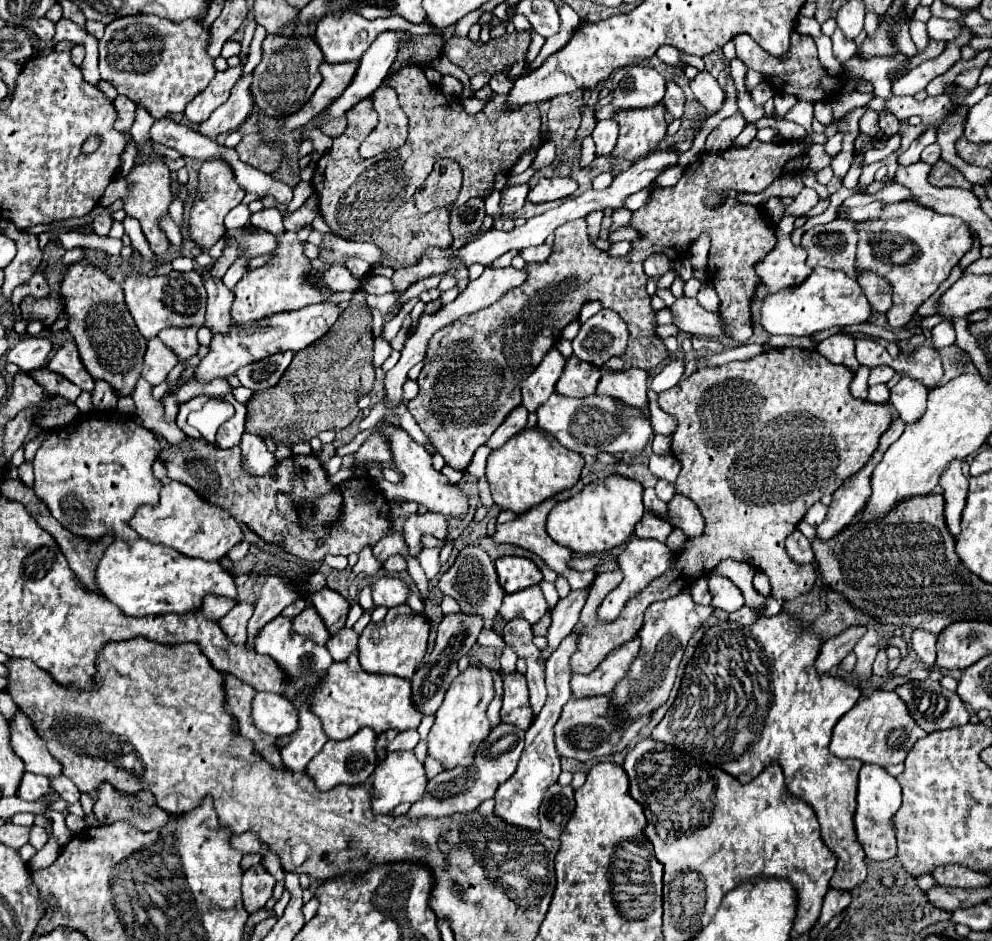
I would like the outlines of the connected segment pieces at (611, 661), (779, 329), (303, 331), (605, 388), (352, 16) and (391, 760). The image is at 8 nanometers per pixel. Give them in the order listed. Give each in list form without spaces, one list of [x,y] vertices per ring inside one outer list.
[[[640,637],[626,641],[624,645],[618,645],[604,657],[604,661],[594,669],[590,675],[574,675],[572,677],[572,695],[592,697],[592,695],[610,695],[612,689],[626,677],[632,659],[636,659],[636,653],[640,653]]]
[[[814,269],[800,285],[792,289],[780,289],[780,293],[768,293],[760,305],[760,325],[770,335],[812,335],[832,327],[848,327],[868,321],[872,309],[856,279],[846,277],[844,271]]]
[[[316,303],[316,305],[308,305],[306,309],[276,313],[272,317],[264,317],[254,323],[232,325],[232,329],[228,333],[224,333],[224,337],[216,337],[216,335],[212,337],[210,353],[198,363],[192,379],[200,381],[200,383],[208,383],[218,377],[228,379],[230,375],[236,375],[236,371],[240,367],[260,361],[268,355],[274,355],[280,351],[296,353],[296,351],[312,345],[314,341],[318,341],[324,333],[328,333],[328,329],[334,325],[338,315],[340,315],[340,311],[334,303]]]
[[[626,369],[626,371],[602,371],[602,379],[598,383],[598,393],[612,395],[626,405],[642,409],[646,403],[646,371],[642,369]]]
[[[330,13],[324,19],[318,21],[316,25],[316,43],[320,45],[322,53],[324,53],[324,61],[326,63],[344,63],[344,61],[360,61],[360,57],[364,55],[364,51],[372,45],[372,41],[382,33],[382,31],[409,31],[413,35],[426,35],[433,31],[438,31],[442,35],[442,30],[437,29],[434,25],[428,22],[422,24],[412,24],[404,21],[402,17],[388,17],[388,19],[374,19],[368,21],[356,13]]]
[[[396,751],[396,753],[388,753],[376,767],[376,771],[372,773],[372,781],[370,781],[370,795],[372,795],[372,811],[378,813],[392,813],[394,807],[398,807],[400,803],[408,801],[414,803],[424,795],[426,789],[426,775],[424,775],[424,765],[418,763],[418,759],[414,757],[412,751]]]

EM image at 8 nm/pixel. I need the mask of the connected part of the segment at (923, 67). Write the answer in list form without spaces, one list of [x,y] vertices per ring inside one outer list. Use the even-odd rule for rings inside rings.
[[[966,27],[966,31],[964,31],[958,39],[954,39],[952,43],[948,43],[948,47],[946,47],[944,53],[940,53],[936,59],[924,61],[924,63],[920,63],[918,67],[914,67],[912,71],[908,71],[902,79],[898,79],[898,81],[892,85],[894,95],[916,95],[918,91],[926,89],[926,85],[928,85],[934,77],[946,73],[946,71],[960,59],[960,47],[962,47],[962,45],[968,45],[970,35],[972,35],[970,29]]]

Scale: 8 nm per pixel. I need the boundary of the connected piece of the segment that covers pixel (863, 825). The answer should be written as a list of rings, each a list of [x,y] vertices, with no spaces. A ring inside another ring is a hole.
[[[862,765],[858,777],[858,807],[856,807],[854,823],[856,823],[858,841],[862,843],[866,857],[874,861],[884,861],[896,855],[896,837],[890,819],[900,809],[900,791],[902,791],[900,783],[892,775],[888,775],[882,767]]]

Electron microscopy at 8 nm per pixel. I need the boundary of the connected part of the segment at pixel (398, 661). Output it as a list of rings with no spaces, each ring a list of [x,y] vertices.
[[[408,605],[388,609],[388,615],[380,623],[370,623],[358,639],[358,659],[366,673],[372,675],[394,675],[410,679],[426,655],[428,621],[424,615],[412,613]]]

